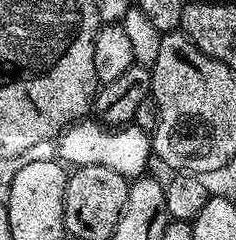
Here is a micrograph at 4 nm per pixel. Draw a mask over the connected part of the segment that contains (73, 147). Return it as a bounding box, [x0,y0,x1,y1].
[56,120,152,180]

